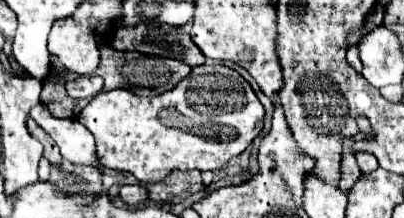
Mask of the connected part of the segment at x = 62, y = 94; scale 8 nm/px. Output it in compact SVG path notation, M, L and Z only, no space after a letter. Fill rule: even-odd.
M52 81L42 85L40 101L50 109L50 113L58 119L76 119L78 113L90 103L90 99L72 99L66 89L64 81Z

